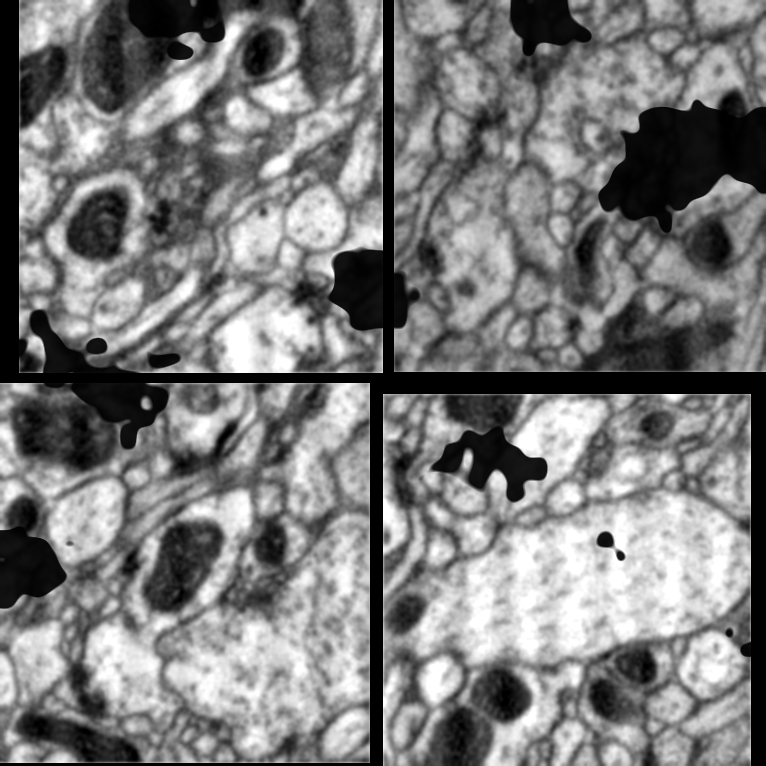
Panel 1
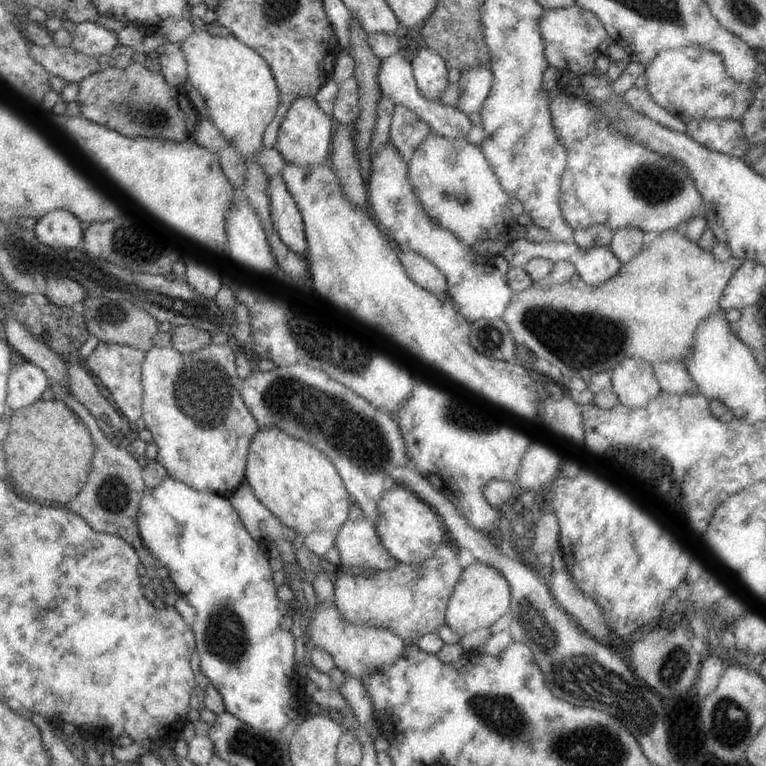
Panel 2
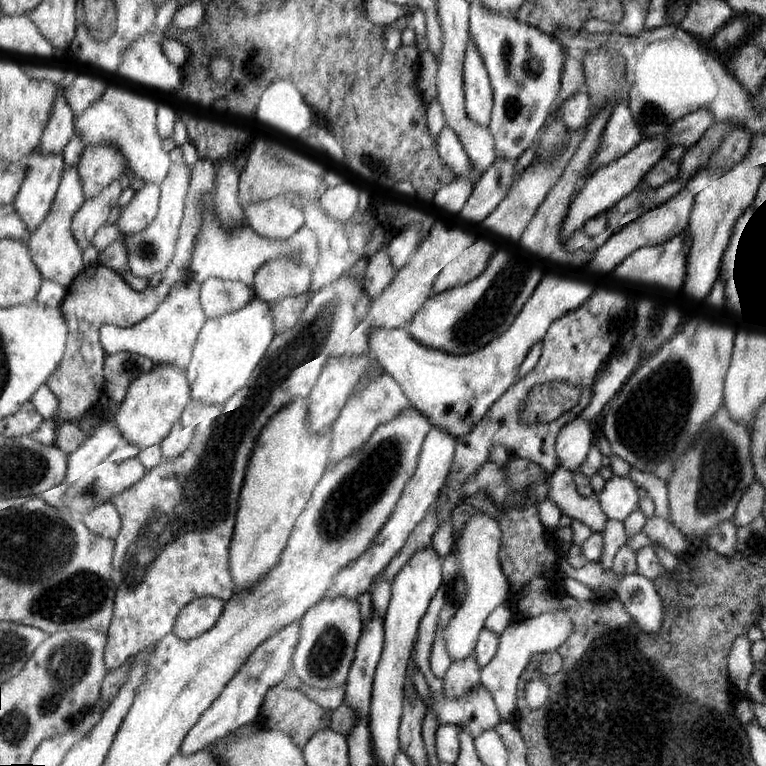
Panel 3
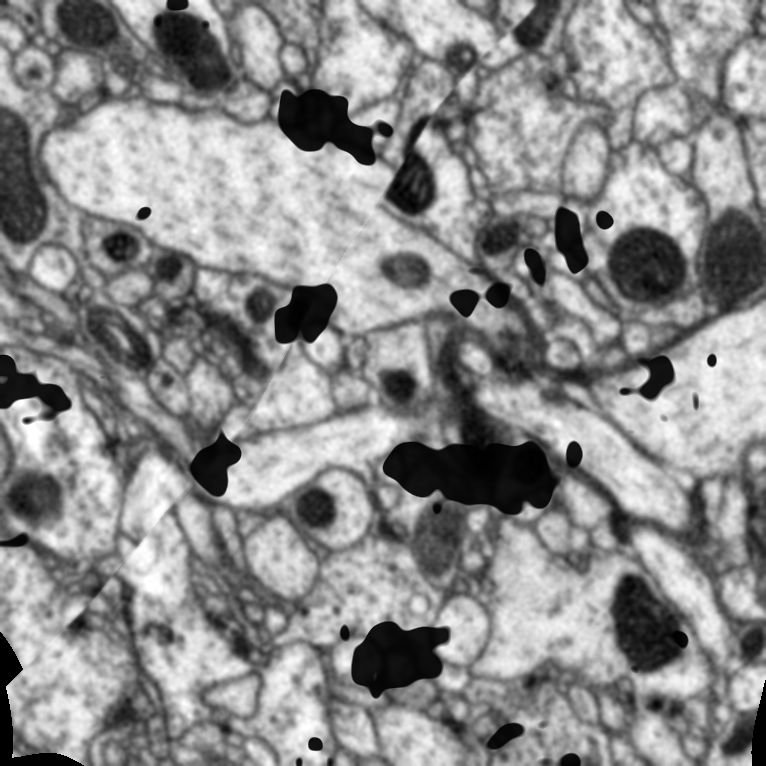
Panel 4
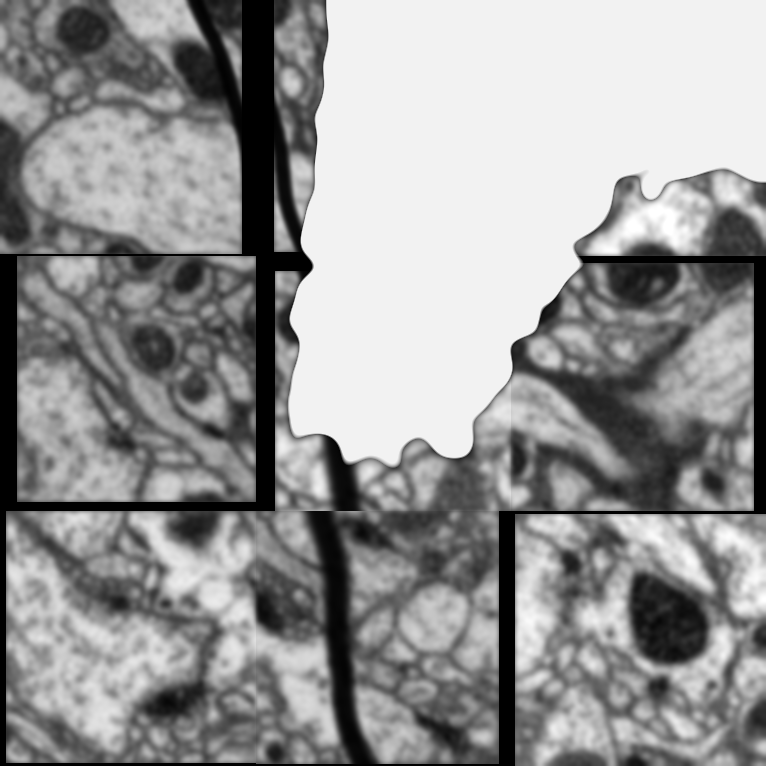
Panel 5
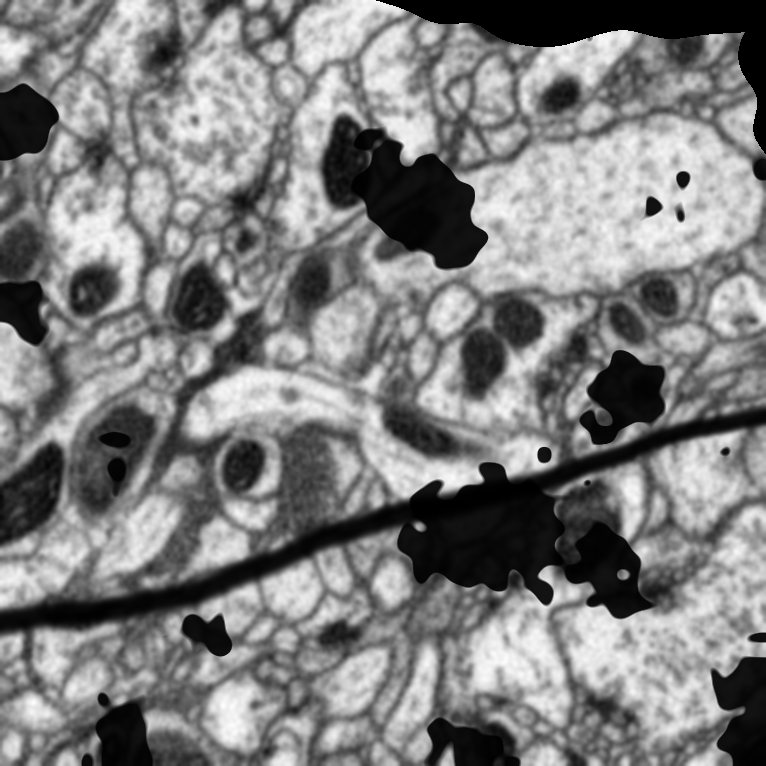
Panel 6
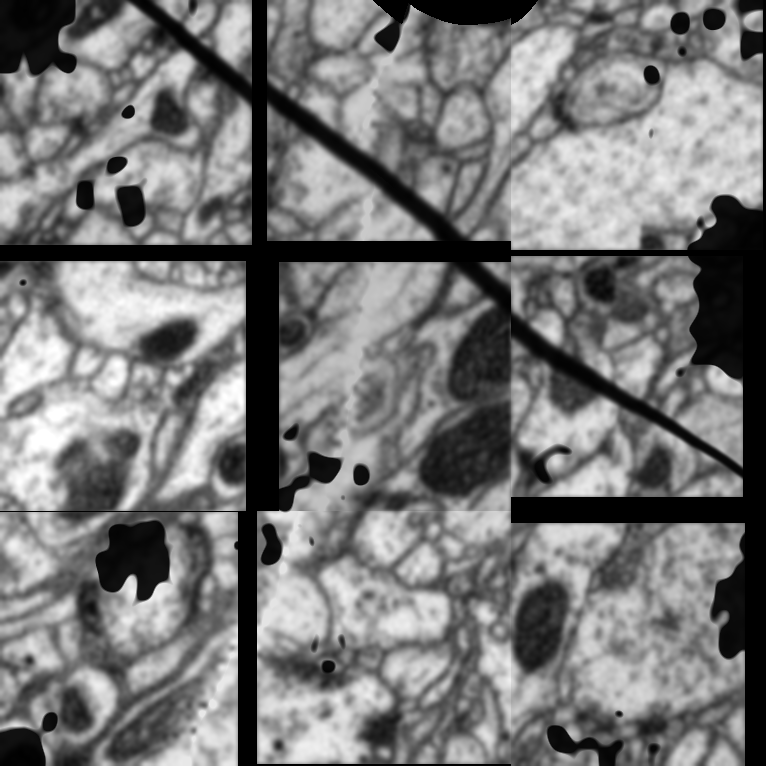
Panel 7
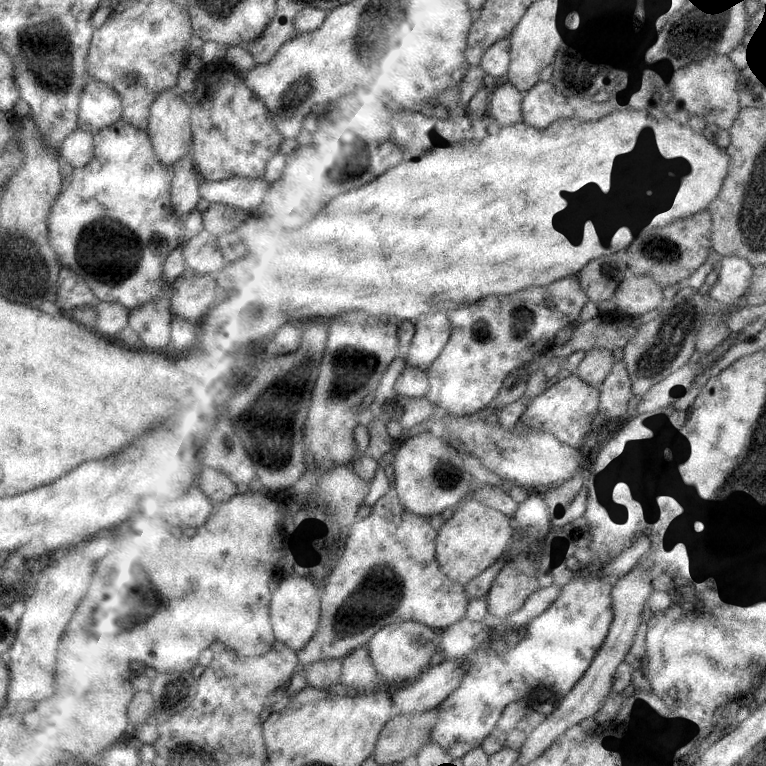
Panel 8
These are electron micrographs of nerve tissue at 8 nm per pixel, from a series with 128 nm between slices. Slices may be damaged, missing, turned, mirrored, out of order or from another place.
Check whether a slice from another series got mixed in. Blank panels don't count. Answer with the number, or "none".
3

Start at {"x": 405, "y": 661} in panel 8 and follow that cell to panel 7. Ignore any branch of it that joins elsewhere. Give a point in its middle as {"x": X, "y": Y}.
{"x": 425, "y": 565}

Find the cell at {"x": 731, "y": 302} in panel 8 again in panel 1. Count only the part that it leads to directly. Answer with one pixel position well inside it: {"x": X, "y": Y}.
{"x": 712, "y": 664}

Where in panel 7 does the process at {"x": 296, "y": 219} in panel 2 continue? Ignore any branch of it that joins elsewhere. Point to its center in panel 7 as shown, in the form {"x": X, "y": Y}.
{"x": 471, "y": 172}

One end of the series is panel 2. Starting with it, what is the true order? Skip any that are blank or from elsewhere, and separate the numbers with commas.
2, 7, 1, 6, 5, 4, 8

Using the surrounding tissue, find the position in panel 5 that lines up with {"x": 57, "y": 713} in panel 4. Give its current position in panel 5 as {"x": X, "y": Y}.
{"x": 87, "y": 691}

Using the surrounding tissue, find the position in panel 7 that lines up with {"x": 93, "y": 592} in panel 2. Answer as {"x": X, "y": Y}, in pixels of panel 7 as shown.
{"x": 668, "y": 581}

